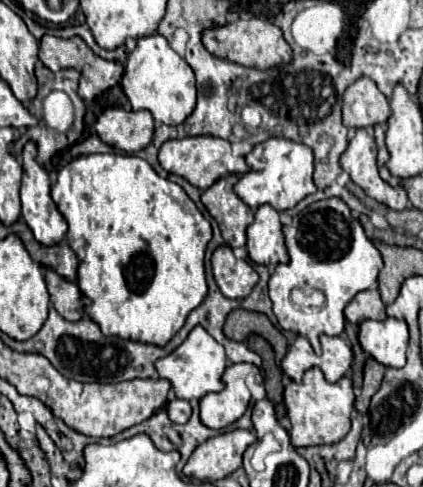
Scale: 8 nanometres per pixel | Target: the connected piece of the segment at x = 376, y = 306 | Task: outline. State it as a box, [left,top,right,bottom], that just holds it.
[344,290,387,324]

